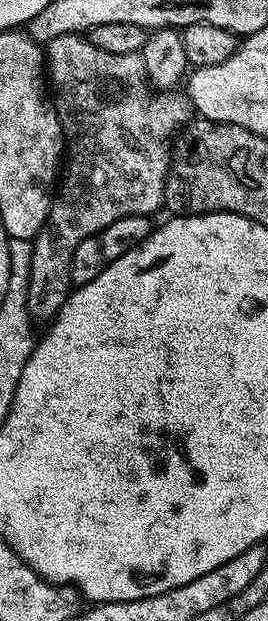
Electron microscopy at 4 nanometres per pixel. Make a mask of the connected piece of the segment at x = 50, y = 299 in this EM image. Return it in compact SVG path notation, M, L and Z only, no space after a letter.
M63 34L46 44L46 78L50 83L56 115L62 124L66 161L62 166L62 177L54 190L46 224L32 242L28 310L36 320L55 318L62 304L66 304L74 289L70 260L74 260L74 248L78 248L86 236L102 233L110 224L114 224L114 220L122 220L122 216L152 216L156 209L159 211L163 207L164 189L174 159L174 142L171 142L171 138L175 139L178 132L183 131L194 118L187 93L172 94L176 92L157 92L153 89L144 67L143 53L102 52L102 48L94 48L87 37L79 34Z

